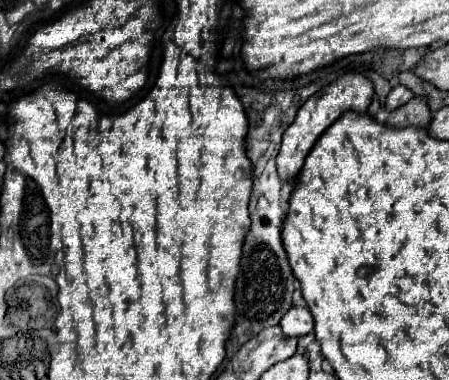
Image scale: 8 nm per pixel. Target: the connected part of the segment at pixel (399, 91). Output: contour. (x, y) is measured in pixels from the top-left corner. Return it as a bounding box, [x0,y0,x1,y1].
[386,85,412,111]

